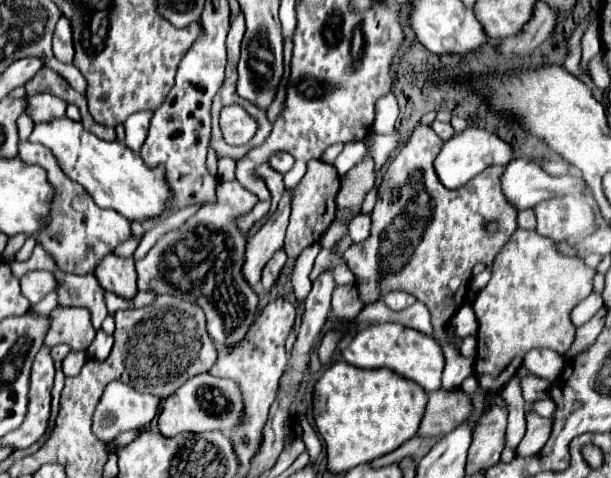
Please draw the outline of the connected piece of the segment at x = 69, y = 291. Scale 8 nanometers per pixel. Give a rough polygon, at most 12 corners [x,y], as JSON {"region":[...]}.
{"region":[[55,271],[57,302],[91,310],[95,330],[105,320],[103,290],[93,274]]}

